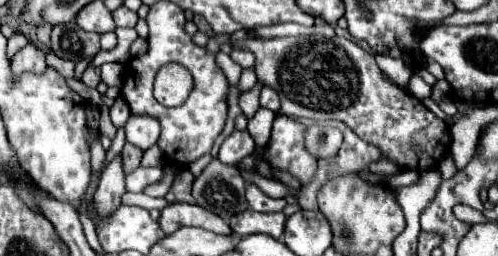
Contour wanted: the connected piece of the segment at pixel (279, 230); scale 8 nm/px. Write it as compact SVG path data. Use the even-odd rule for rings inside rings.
M252 209L238 213L230 219L230 227L236 235L252 235L252 233L266 233L274 239L280 239L284 233L286 215L284 213L256 213Z

